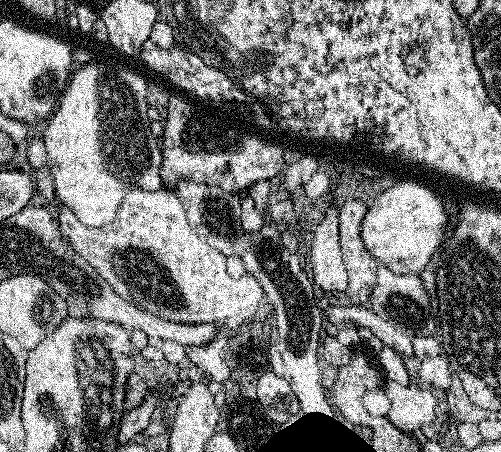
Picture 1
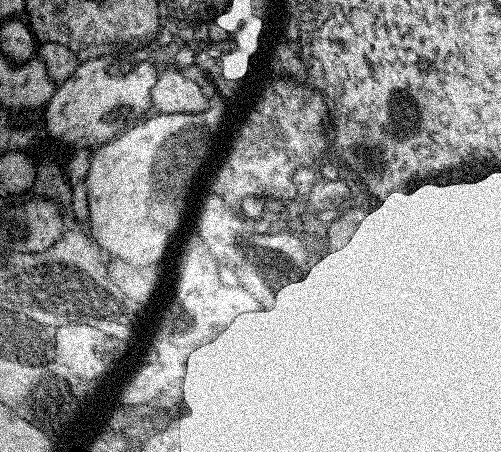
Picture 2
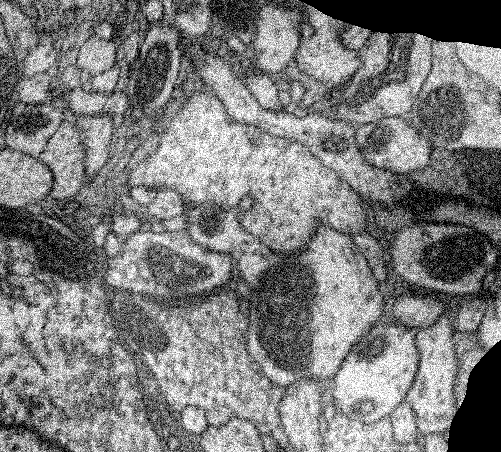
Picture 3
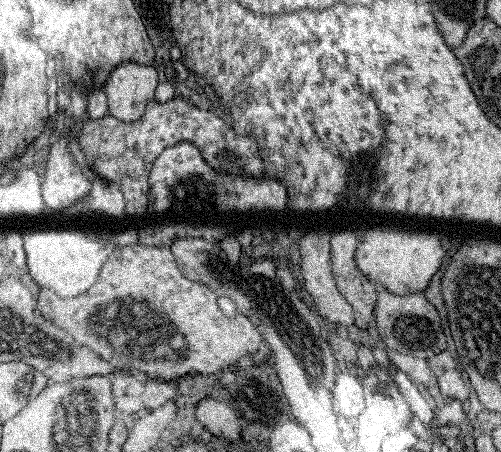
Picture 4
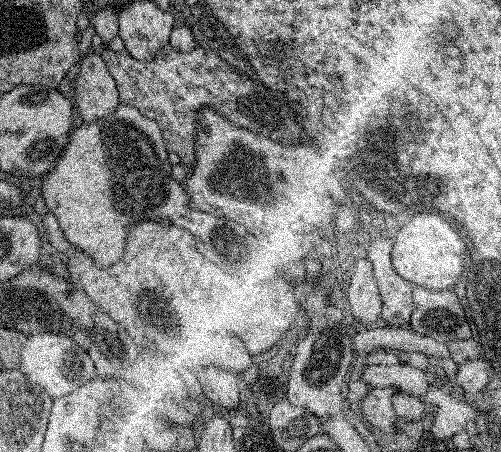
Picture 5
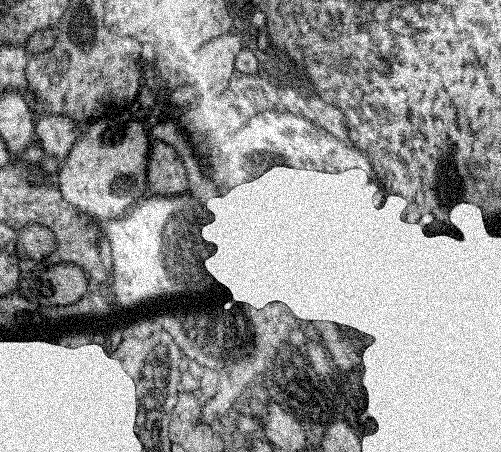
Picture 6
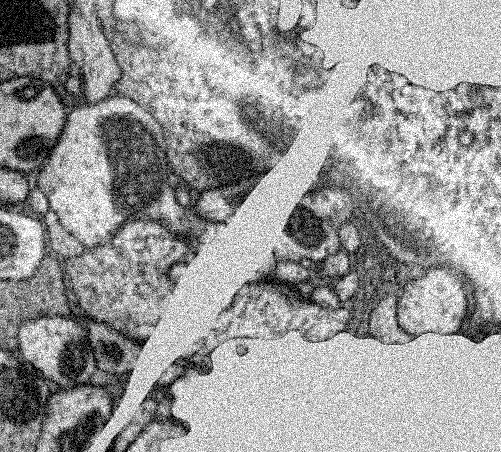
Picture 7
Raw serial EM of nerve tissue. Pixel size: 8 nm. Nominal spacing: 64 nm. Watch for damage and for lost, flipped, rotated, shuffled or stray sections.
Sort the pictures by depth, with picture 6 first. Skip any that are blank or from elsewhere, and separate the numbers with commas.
6, 2, 4, 1, 5, 3, 7

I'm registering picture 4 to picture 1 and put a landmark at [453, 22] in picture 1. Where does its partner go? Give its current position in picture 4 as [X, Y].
[442, 52]

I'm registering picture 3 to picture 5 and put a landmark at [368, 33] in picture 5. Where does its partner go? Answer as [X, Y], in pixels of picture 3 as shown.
[21, 389]

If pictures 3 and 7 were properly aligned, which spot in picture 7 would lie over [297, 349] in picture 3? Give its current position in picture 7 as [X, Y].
[116, 137]

